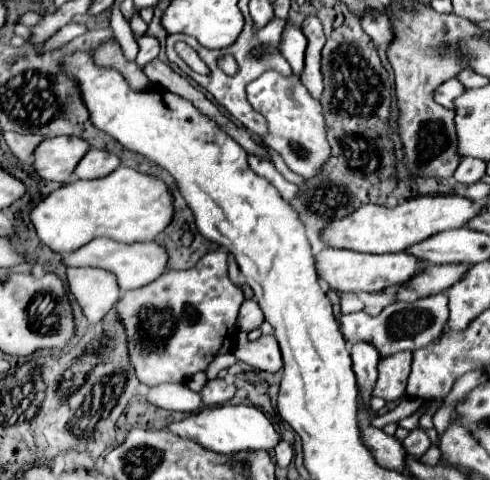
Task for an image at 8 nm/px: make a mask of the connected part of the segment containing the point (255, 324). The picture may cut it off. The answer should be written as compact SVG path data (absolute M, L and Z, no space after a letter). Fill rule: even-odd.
M244 299L242 307L240 307L240 313L238 313L236 327L238 327L240 331L250 333L250 331L258 329L262 323L264 323L264 315L262 315L258 303L256 303L254 299Z

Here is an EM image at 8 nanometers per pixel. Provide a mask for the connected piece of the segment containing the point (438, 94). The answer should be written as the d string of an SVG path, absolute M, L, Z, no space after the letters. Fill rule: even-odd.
M448 79L446 83L442 83L436 91L434 91L434 99L436 103L440 103L442 107L454 111L454 99L460 97L464 93L464 85L458 79Z

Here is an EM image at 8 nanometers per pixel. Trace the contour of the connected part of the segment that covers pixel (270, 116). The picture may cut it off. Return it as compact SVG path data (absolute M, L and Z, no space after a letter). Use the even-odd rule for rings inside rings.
M266 71L248 83L246 93L248 103L268 119L268 135L264 137L264 143L278 151L286 165L304 179L314 179L316 173L322 173L330 159L330 143L326 137L328 125L322 113L322 105L310 97L306 87L300 83L300 77L282 77L276 71Z

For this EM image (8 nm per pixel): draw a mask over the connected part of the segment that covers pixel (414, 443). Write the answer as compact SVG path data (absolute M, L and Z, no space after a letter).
M416 427L416 429L412 429L410 431L410 435L404 439L404 447L406 447L406 451L410 453L410 455L414 455L414 457L422 457L424 455L424 451L430 447L430 439L428 439L428 435L420 429L420 427Z

